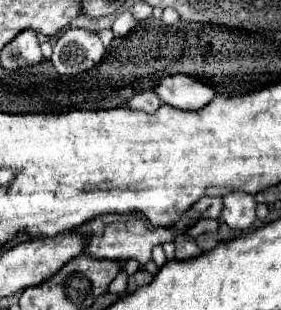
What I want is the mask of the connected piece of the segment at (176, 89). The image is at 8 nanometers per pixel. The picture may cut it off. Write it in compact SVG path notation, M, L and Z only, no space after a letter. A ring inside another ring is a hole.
M188 74L160 78L154 86L154 92L164 104L180 110L200 110L214 96L214 90L210 86Z

